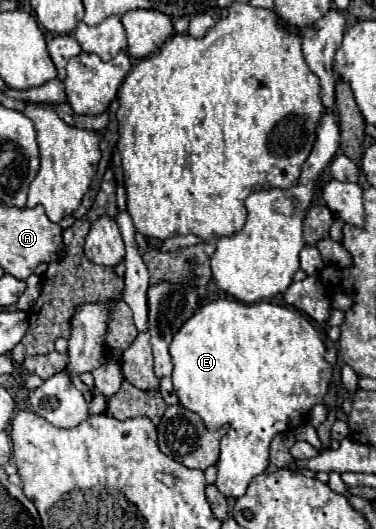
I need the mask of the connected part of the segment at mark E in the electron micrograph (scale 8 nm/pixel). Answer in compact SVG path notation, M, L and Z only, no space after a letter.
M203 297L201 303L199 303L199 309L181 325L181 329L173 335L173 341L171 341L171 347L169 347L169 353L171 353L171 359L173 359L173 387L175 387L175 393L179 397L179 403L197 413L203 423L207 425L207 429L215 431L219 429L221 425L231 425L229 433L221 439L221 457L219 457L219 463L217 463L217 481L215 485L219 487L219 491L225 495L225 497L241 497L249 485L249 481L257 475L263 473L263 469L269 465L269 443L271 439L281 433L281 431L287 431L287 429L295 429L297 425L305 423L305 419L309 417L311 409L323 401L323 395L327 393L327 387L331 383L331 377L333 377L333 367L323 359L325 355L325 345L317 333L317 329L309 323L309 319L297 311L297 309L289 309L289 307L283 307L283 305L275 305L275 303L269 303L269 301L257 301L257 303L243 303L243 301L237 301L233 297L217 297L217 299L211 299L211 297Z

